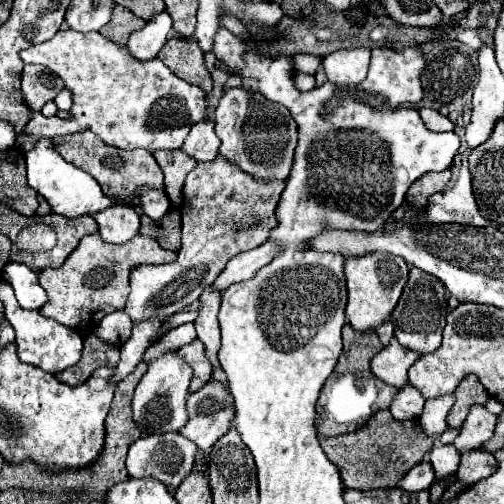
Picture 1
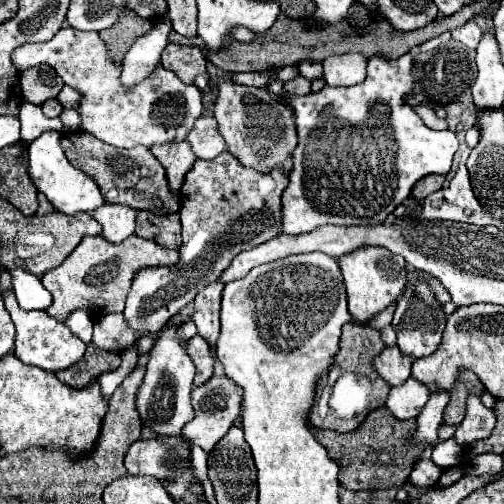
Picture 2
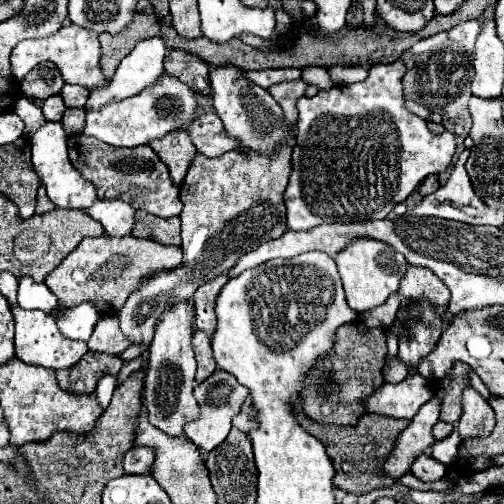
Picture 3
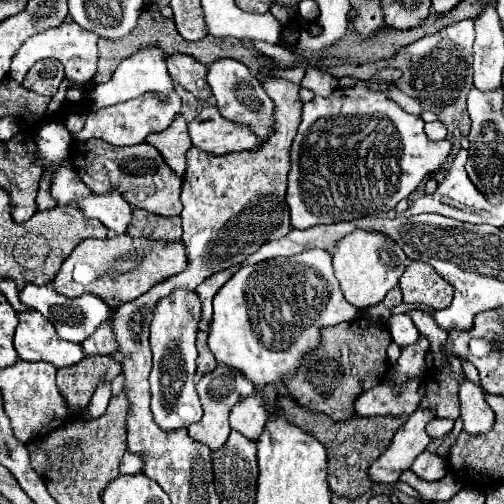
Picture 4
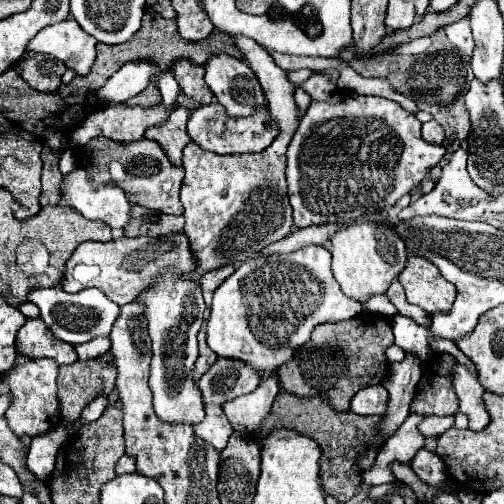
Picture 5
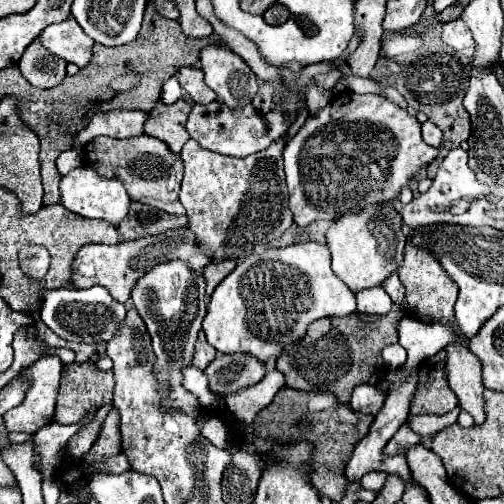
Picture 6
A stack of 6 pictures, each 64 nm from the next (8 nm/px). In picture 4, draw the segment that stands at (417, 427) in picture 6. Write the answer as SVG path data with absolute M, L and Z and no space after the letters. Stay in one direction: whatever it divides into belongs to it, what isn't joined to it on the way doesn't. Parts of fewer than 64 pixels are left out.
M436 418L432 420L432 424L428 424L428 434L432 438L444 438L454 426L454 420L444 420L444 418Z

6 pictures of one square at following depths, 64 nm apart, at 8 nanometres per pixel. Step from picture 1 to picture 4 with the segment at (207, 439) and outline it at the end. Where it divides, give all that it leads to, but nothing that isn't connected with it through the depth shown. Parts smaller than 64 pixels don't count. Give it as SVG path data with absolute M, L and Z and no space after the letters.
M216 366L214 372L208 372L200 378L200 382L196 384L196 392L198 392L198 398L202 402L204 416L200 422L194 422L188 426L188 434L196 442L206 444L210 450L218 450L218 448L222 448L222 444L228 440L228 434L230 434L230 424L228 424L230 408L234 404L238 404L240 400L244 400L246 396L254 394L254 388L252 388L252 384L248 384L248 380L244 380L240 376L240 372L232 372L232 368Z

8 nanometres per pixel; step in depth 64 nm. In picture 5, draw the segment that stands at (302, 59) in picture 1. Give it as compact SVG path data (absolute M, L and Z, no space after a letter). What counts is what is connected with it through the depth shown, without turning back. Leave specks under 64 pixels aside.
M314 72L308 80L302 82L302 88L312 96L312 100L330 100L336 92L336 84L324 72Z

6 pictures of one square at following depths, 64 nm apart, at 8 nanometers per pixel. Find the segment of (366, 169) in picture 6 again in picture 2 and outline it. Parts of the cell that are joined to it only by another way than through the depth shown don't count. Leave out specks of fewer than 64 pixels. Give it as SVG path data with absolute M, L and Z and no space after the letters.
M410 52L396 60L384 56L372 56L368 62L368 76L362 84L350 88L324 86L320 92L306 96L288 96L288 104L294 110L298 126L298 146L292 154L294 168L288 174L290 182L282 194L282 234L300 236L314 232L326 224L350 222L354 214L354 226L376 226L410 196L412 186L428 174L448 174L452 156L458 150L458 138L454 132L430 130L418 114L406 104L406 94L414 90L412 78L414 56Z

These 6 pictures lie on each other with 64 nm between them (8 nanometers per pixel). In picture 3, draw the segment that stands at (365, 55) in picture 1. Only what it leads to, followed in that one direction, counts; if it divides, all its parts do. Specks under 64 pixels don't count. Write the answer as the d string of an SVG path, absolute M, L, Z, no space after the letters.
M332 64L328 66L328 74L334 86L348 86L354 82L362 82L366 78L364 66L346 66L346 64Z

